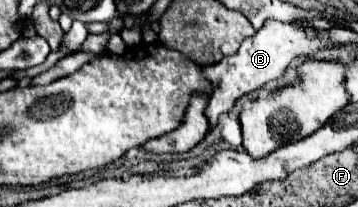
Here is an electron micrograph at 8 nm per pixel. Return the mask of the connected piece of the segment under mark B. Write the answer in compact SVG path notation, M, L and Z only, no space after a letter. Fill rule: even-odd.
M274 20L266 22L254 36L246 38L240 44L236 54L226 56L220 64L204 66L204 76L214 84L214 96L210 98L210 102L206 106L206 116L210 120L210 128L216 126L218 116L222 112L232 110L234 102L240 96L264 86L270 80L280 78L284 74L284 70L288 68L288 64L292 62L292 58L296 58L296 56L312 56L316 50L326 48L326 46L334 46L334 44L326 38L324 30L318 30L318 38L308 40L304 30L294 26L294 24L284 24L284 22L274 22Z

